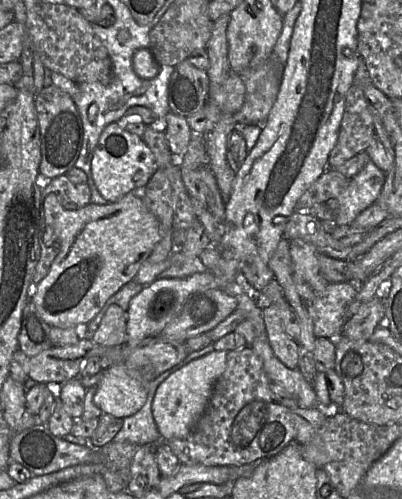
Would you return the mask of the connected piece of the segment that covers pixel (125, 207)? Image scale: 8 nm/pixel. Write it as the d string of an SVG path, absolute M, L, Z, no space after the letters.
M129 192L120 200L106 205L89 203L77 210L63 208L52 193L45 197L42 206L46 226L41 239L49 247L58 242L59 252L47 275L33 288L30 300L39 316L51 327L75 328L79 324L88 324L112 295L135 278L140 266L161 239L159 222L141 192Z

